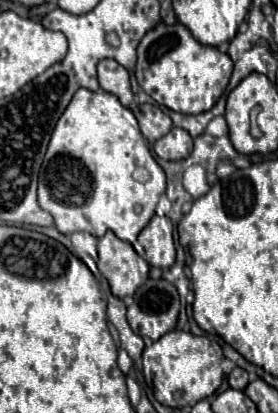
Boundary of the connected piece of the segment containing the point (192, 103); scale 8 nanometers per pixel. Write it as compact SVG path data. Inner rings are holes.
M160 23L156 29L146 33L138 45L138 63L136 79L140 87L158 103L176 113L198 115L210 111L220 95L226 91L232 75L232 61L226 53L220 53L216 47L206 47L198 43L192 33L176 23Z

